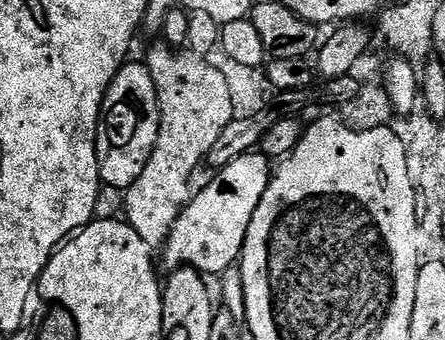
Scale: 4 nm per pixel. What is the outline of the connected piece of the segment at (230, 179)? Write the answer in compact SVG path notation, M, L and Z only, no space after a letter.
M251 150L221 167L215 174L217 175L202 190L191 195L188 205L178 216L167 242L164 243L162 253L168 268L192 266L206 276L220 276L226 268L239 261L250 220L253 219L254 212L257 211L258 204L261 203L262 196L271 182L272 164L262 152Z

